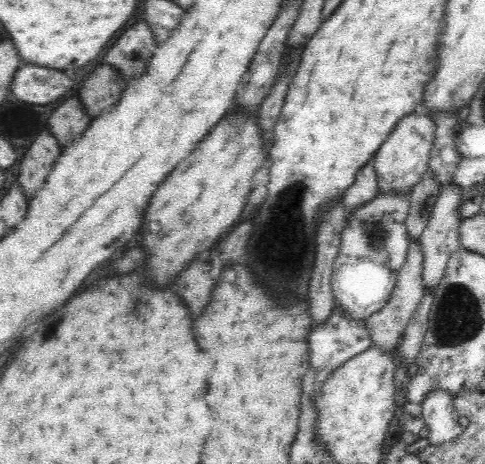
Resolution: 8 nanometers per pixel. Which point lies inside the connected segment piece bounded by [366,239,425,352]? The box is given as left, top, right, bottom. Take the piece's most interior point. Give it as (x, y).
(387, 325)

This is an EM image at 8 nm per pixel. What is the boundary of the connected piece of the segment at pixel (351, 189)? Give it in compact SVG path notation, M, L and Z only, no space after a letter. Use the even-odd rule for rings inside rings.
M368 160L360 165L352 184L344 192L346 216L358 205L364 204L367 200L372 200L372 197L375 197L378 191L378 175L376 175L374 160Z

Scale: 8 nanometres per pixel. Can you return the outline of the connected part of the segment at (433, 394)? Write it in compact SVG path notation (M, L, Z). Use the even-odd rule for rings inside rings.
M436 387L435 390L428 391L419 402L425 426L429 428L430 445L450 442L462 432L453 400L454 394L448 389Z

